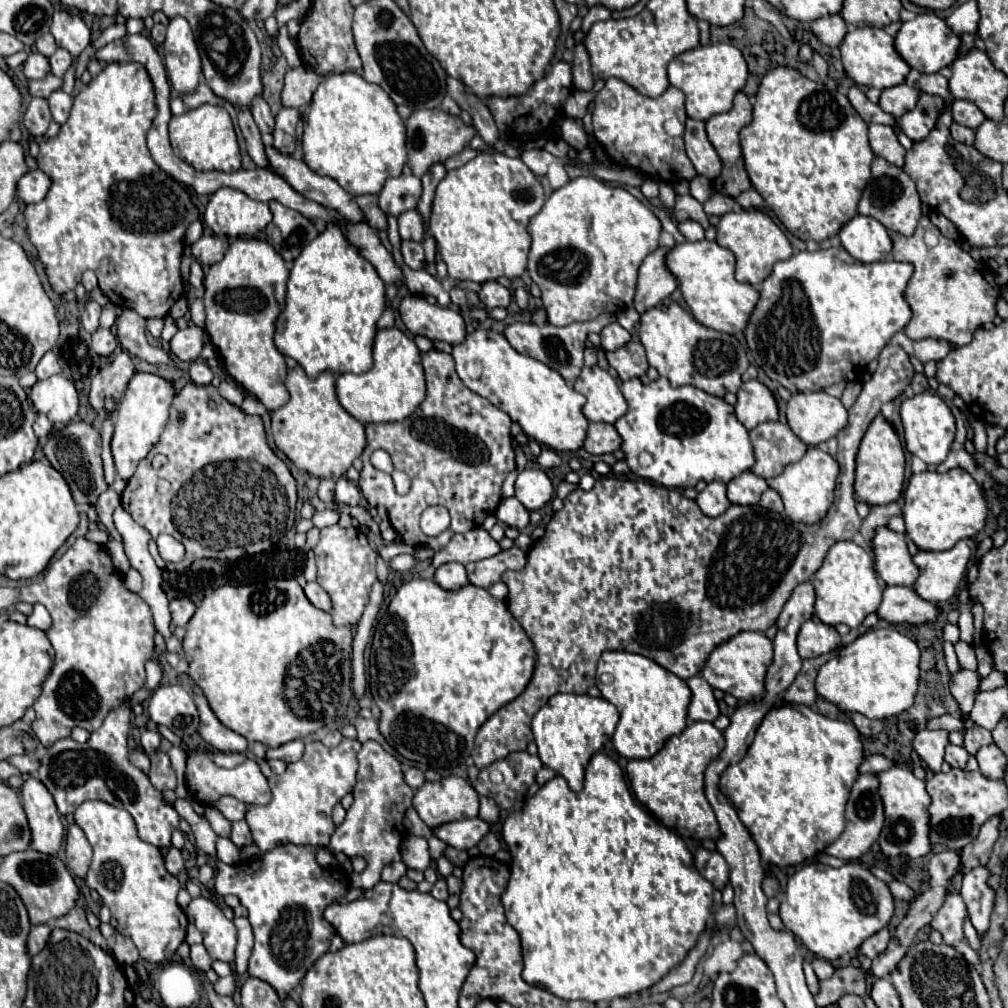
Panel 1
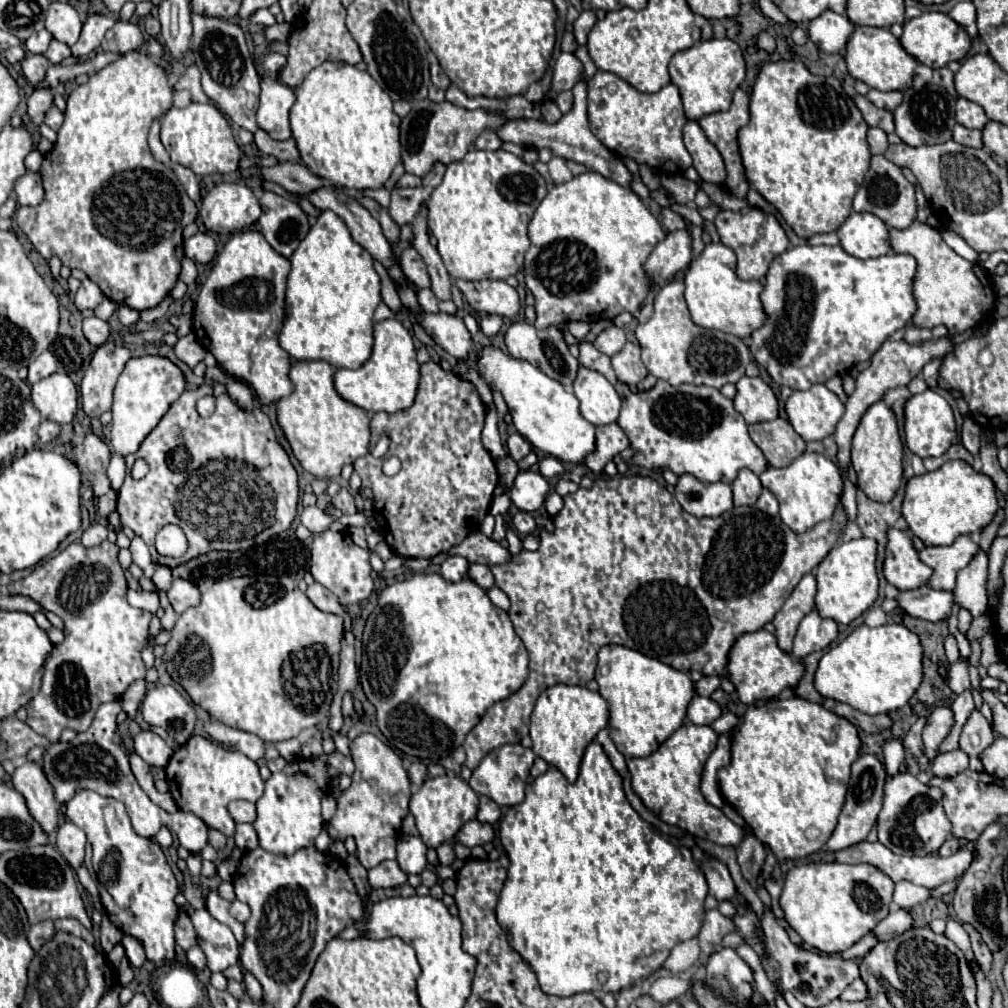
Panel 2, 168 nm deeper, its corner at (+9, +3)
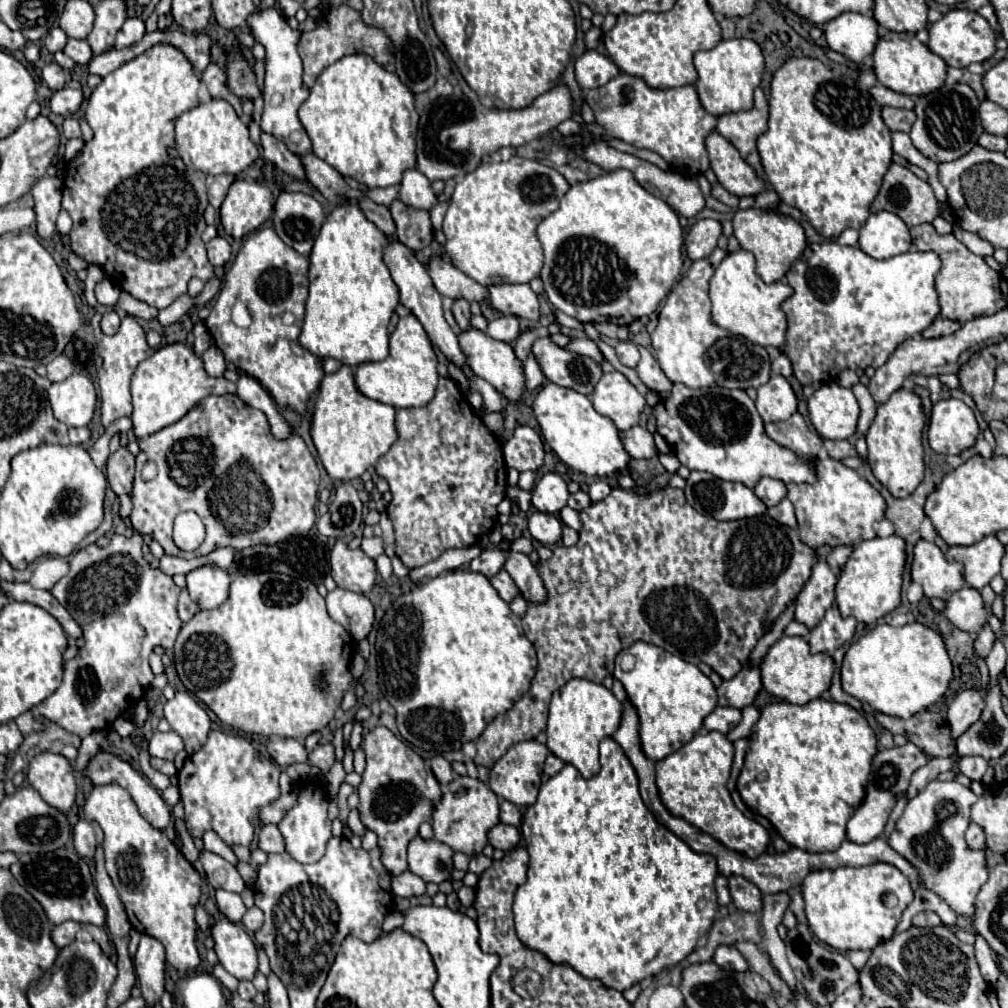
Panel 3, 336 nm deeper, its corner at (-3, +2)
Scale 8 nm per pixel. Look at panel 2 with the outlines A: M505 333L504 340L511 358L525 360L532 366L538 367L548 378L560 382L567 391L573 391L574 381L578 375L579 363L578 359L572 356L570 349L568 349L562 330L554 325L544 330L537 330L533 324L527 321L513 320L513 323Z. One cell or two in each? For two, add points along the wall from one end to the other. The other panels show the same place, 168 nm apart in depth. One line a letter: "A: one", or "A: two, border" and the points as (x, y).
A: one

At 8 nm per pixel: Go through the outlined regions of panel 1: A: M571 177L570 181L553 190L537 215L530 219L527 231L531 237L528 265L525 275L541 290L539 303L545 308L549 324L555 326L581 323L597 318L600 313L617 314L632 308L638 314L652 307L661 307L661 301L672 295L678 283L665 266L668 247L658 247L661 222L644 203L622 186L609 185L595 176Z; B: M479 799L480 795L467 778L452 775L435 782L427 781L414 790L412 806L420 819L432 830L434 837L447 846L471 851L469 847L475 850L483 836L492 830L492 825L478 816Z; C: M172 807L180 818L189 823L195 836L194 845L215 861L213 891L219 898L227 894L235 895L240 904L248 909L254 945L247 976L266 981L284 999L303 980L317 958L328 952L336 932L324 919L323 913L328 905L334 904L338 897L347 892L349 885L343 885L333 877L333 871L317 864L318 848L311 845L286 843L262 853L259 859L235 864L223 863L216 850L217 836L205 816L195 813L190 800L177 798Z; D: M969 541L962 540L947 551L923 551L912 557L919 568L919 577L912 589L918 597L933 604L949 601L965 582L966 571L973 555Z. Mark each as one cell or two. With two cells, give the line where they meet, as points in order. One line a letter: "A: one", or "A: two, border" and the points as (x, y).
A: two, border (658, 248), (653, 250), (640, 263), (637, 269), (635, 289), (631, 302), (632, 307)
B: two, border (478, 816), (450, 820), (438, 824), (431, 829)
C: one
D: one

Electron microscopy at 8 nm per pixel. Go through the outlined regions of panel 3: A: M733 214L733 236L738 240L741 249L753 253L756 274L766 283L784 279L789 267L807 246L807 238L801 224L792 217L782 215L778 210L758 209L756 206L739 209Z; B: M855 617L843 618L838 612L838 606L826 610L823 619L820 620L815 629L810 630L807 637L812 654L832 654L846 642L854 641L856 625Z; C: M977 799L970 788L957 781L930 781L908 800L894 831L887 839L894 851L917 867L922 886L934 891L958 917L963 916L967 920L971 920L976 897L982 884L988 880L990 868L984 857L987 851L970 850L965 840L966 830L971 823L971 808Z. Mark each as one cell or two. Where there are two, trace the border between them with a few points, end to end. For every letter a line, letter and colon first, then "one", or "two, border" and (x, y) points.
A: one
B: one
C: one

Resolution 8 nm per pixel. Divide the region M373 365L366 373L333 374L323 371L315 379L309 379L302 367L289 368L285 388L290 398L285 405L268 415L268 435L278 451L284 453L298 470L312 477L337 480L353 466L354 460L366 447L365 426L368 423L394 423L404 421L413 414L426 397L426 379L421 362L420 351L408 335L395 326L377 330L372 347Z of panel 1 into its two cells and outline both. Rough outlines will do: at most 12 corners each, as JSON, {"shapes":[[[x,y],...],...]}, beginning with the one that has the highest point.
{"shapes":[[[377,330],[366,373],[336,374],[364,426],[404,421],[426,397],[420,351]],[[289,368],[268,415],[278,451],[337,480],[366,447],[337,400],[336,374]]]}

